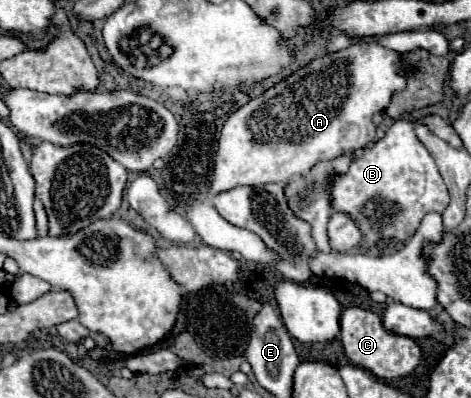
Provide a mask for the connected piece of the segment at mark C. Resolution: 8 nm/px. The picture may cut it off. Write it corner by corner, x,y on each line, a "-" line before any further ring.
350,306
340,316
340,340
346,356
354,366
362,366
370,370
374,376
382,380
402,378
410,374
420,362
420,346
408,336
396,336
384,330
380,314
372,310
364,310
360,306

